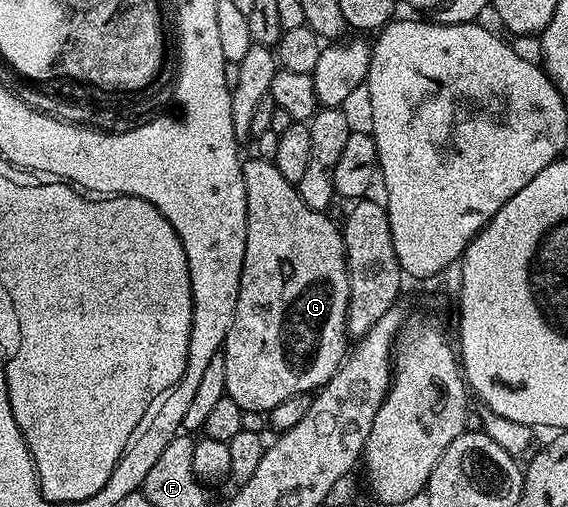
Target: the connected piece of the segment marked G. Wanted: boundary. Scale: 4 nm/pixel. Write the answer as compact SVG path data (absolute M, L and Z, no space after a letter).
M247 159L243 163L242 173L244 174L244 190L246 191L246 238L248 246L244 250L240 290L236 298L236 314L232 318L232 326L224 345L226 353L224 378L226 379L226 395L232 398L232 402L236 402L236 406L242 408L243 413L262 412L262 414L268 414L272 410L272 406L280 406L280 402L285 402L288 398L317 393L337 374L348 355L346 315L348 314L350 291L348 290L348 270L346 269L346 247L342 241L339 225L337 223L334 225L326 212L317 212L308 206L304 206L304 198L300 198L297 187L290 184L288 178L284 178L284 174L280 174L280 170L272 160Z

